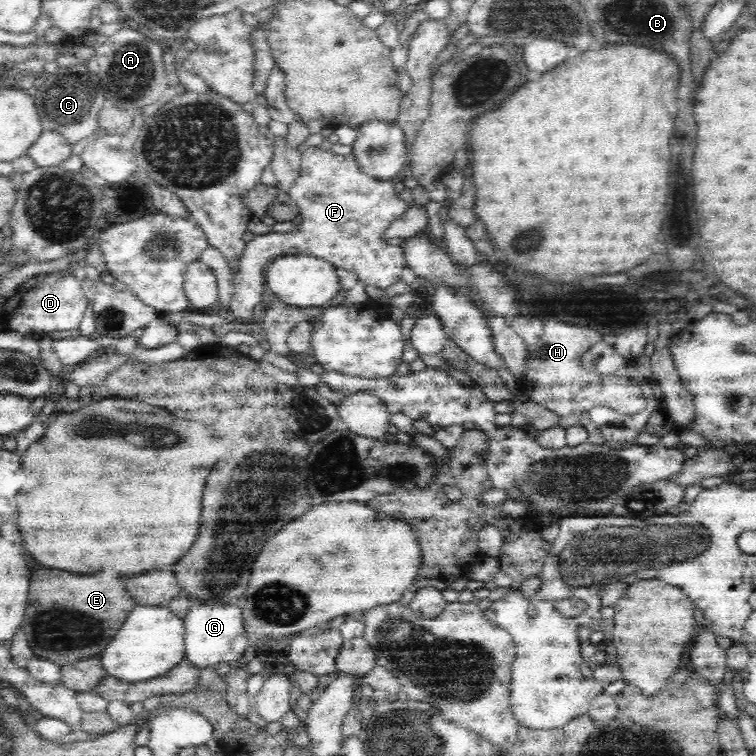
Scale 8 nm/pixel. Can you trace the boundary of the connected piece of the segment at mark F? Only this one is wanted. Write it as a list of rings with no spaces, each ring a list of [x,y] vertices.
[[[316,146],[301,154],[301,171],[287,192],[298,206],[302,222],[285,234],[256,235],[247,243],[240,269],[233,282],[229,318],[240,323],[254,321],[253,309],[262,301],[265,271],[274,260],[297,252],[326,260],[334,267],[352,272],[364,285],[390,288],[401,280],[406,258],[401,246],[388,245],[382,238],[385,230],[406,212],[408,202],[394,193],[393,180],[382,182],[363,173],[353,155],[339,155]]]

